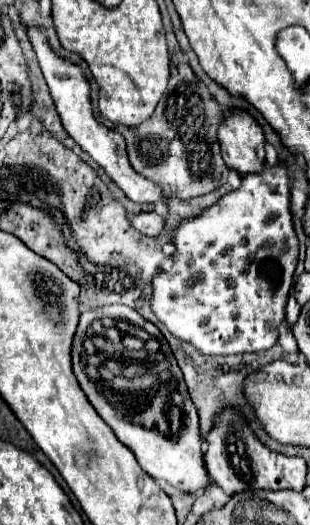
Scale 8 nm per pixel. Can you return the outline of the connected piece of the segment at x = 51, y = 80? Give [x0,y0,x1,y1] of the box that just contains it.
[28,26,164,204]

